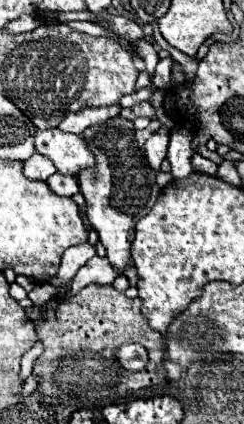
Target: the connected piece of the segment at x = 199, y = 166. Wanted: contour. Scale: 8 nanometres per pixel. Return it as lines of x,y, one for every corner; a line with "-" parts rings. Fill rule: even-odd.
198,153
192,157
192,165
194,165
194,169
196,169
196,171
206,173
206,175
216,175
216,169
218,169
218,165
216,165
214,161
204,159
204,157
202,157
202,155
198,155

